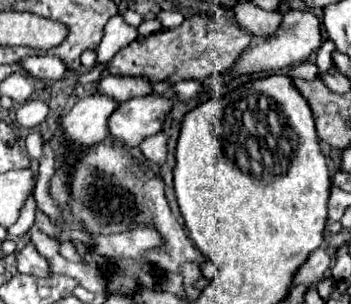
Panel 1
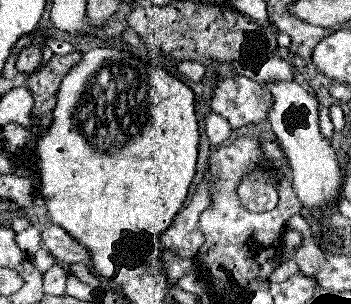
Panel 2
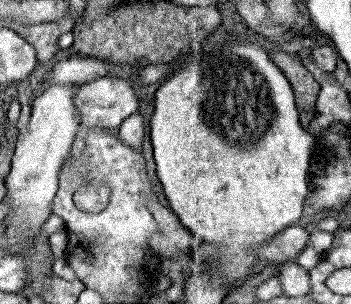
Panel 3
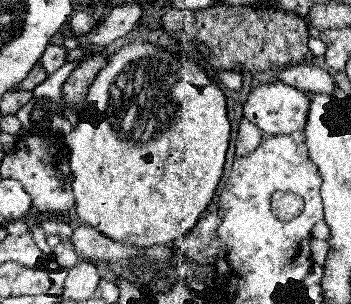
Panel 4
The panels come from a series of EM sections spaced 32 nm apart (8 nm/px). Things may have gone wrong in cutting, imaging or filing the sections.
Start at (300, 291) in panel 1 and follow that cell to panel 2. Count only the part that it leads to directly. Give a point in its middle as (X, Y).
(81, 272)

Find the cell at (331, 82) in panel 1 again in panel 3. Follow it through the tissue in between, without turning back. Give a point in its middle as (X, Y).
(326, 58)

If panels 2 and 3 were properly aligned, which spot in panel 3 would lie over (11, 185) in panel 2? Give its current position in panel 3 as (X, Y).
(339, 185)

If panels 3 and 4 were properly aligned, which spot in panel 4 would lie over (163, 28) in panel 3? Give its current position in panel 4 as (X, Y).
(217, 32)

